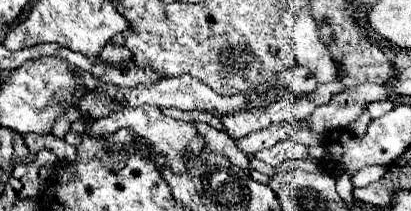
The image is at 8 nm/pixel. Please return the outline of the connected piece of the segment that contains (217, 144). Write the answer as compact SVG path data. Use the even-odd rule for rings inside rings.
M192 121L192 125L196 127L198 135L204 139L206 143L206 149L210 149L212 153L218 153L218 155L224 155L232 161L232 165L236 167L242 167L242 169L248 169L250 167L250 161L248 161L248 155L242 153L236 143L224 133L224 131L218 131L202 121Z

